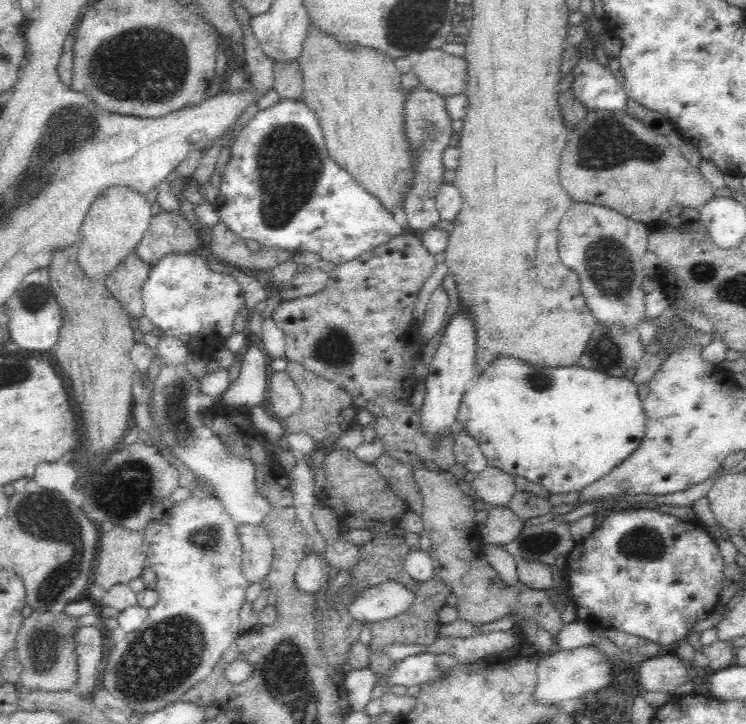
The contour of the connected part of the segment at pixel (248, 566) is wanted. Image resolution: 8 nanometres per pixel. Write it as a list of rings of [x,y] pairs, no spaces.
[[[263,524],[237,525],[236,533],[241,544],[241,567],[251,583],[266,582],[273,557],[273,541]]]

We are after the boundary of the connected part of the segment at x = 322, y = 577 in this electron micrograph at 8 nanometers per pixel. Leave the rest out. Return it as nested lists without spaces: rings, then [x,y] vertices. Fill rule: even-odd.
[[[313,554],[305,556],[294,573],[296,589],[302,591],[302,593],[314,594],[319,592],[319,589],[328,580],[326,576],[328,567],[325,557],[323,560],[320,560]]]

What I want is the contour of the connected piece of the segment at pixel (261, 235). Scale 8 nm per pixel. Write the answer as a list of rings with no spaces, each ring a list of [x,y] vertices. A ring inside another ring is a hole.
[[[282,101],[259,111],[248,122],[232,148],[214,202],[219,222],[238,239],[252,240],[262,249],[286,253],[310,252],[326,262],[340,265],[403,234],[405,226],[394,220],[380,201],[358,187],[348,172],[343,172],[329,157],[324,134],[316,114],[304,102]]]

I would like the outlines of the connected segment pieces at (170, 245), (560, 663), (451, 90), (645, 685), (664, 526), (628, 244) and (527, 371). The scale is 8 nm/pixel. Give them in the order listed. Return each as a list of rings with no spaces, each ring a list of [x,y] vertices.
[[[166,213],[152,216],[144,239],[136,248],[136,255],[144,264],[152,267],[162,258],[172,254],[190,255],[202,251],[200,236],[182,217],[182,213]]]
[[[591,646],[576,648],[573,650],[559,650],[555,653],[544,656],[538,660],[536,667],[537,683],[533,690],[531,699],[536,704],[546,706],[562,706],[566,700],[580,699],[585,693],[597,693],[605,695],[606,685],[610,680],[611,662],[600,649]]]
[[[439,48],[422,51],[411,71],[426,90],[435,92],[444,99],[466,90],[466,59],[446,54]]]
[[[674,654],[646,659],[638,668],[640,688],[643,692],[661,692],[676,696],[678,686],[688,682],[690,669],[689,665]]]
[[[646,508],[618,510],[600,520],[586,538],[574,543],[572,552],[560,563],[569,584],[567,598],[574,603],[577,619],[590,628],[618,630],[661,646],[681,642],[696,622],[714,612],[725,580],[718,545],[704,531],[700,520],[683,522]]]
[[[573,202],[561,219],[560,260],[562,264],[566,264],[566,268],[578,274],[582,294],[597,324],[611,327],[621,326],[622,330],[630,332],[630,330],[637,329],[640,322],[652,320],[646,315],[646,303],[644,303],[646,292],[642,289],[645,272],[642,271],[640,261],[642,256],[649,252],[647,247],[651,232],[646,223],[628,218],[614,209],[585,202]]]
[[[498,355],[495,356],[478,374],[472,378],[465,393],[460,397],[460,402],[455,416],[457,430],[469,434],[470,438],[478,445],[487,466],[498,468],[502,472],[512,476],[522,476],[534,484],[540,484],[549,494],[568,494],[569,492],[581,491],[588,484],[601,479],[608,474],[618,463],[621,463],[642,440],[646,428],[645,412],[642,410],[643,402],[638,399],[638,388],[632,383],[629,375],[627,376],[608,376],[603,372],[581,367],[578,364],[560,367],[530,366],[514,356]]]

